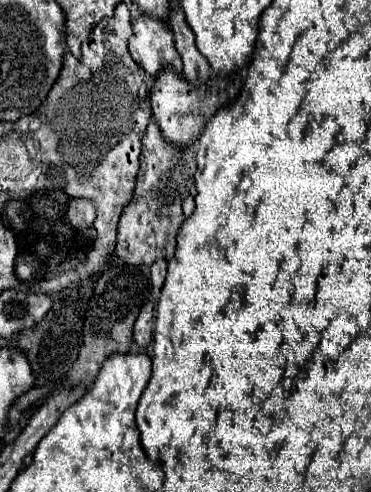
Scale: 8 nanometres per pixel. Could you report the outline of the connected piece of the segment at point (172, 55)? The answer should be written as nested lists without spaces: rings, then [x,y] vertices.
[[[139,16],[133,20],[133,36],[129,40],[129,52],[133,60],[153,78],[161,68],[177,68],[183,70],[181,58],[173,44],[173,32],[165,28],[163,22],[147,16]]]

